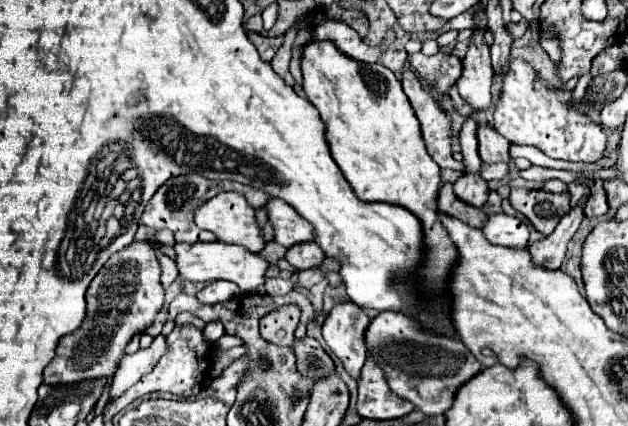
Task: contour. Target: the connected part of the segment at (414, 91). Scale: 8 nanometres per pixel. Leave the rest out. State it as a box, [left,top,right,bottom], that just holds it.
[401,66,463,172]

